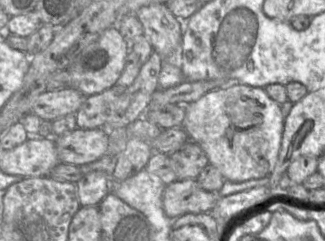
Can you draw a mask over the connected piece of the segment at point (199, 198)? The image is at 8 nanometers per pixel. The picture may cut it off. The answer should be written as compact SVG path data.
M196 179L176 180L166 185L162 196L162 205L166 216L174 220L187 213L209 213L218 199L218 192L203 190Z

